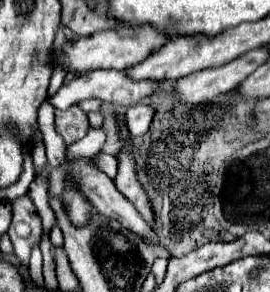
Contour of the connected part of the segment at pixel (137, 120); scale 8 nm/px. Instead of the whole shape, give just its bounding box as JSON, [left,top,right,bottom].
[127,105,155,135]

